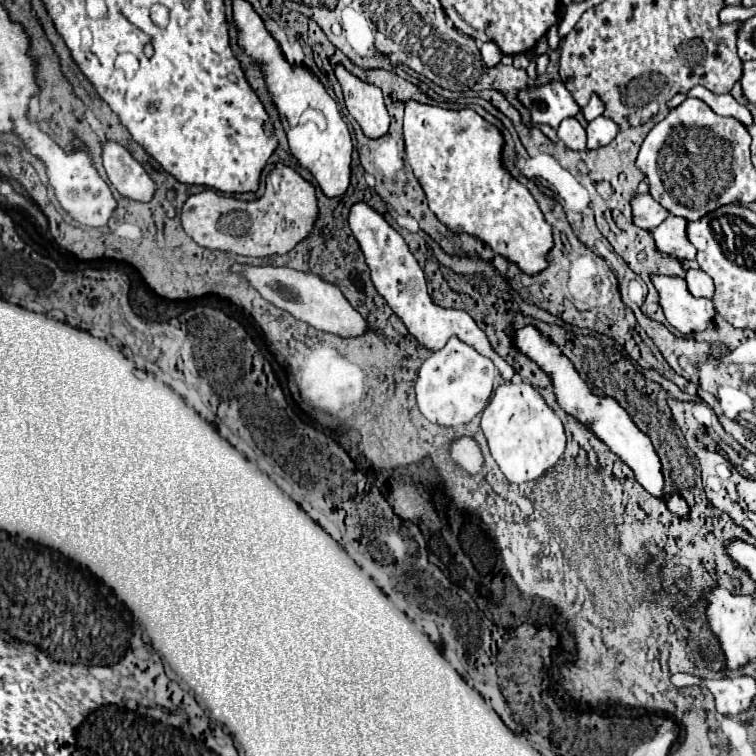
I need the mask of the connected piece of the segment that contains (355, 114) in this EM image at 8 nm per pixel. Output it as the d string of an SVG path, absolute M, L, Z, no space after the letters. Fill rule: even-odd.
M341 65L335 67L335 75L345 95L345 107L349 115L361 125L363 133L369 139L387 135L391 117L383 101L383 91L371 83L363 83Z

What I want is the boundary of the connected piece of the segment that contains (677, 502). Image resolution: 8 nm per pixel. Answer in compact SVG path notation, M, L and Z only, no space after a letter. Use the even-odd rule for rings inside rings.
M673 495L669 501L667 501L667 505L669 505L669 509L673 511L673 513L677 513L679 517L685 517L687 515L687 503L681 499L681 497L677 497L677 495Z

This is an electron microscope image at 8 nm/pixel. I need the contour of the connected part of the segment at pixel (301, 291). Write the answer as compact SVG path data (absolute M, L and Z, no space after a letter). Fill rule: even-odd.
M233 265L231 271L241 273L249 279L249 283L275 307L289 311L293 317L313 325L319 331L335 333L341 337L353 337L367 331L365 319L349 305L337 285L327 283L311 273L301 273L289 267L249 267L249 265Z

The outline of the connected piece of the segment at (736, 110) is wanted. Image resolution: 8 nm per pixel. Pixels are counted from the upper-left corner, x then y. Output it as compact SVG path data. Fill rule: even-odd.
M703 85L693 87L687 95L689 95L689 97L697 97L697 99L705 101L705 103L707 103L707 105L717 113L717 115L733 117L733 119L741 121L745 127L749 127L749 125L753 123L751 113L749 113L743 105L739 105L731 95L715 95L715 93L711 93L709 89L705 89Z

